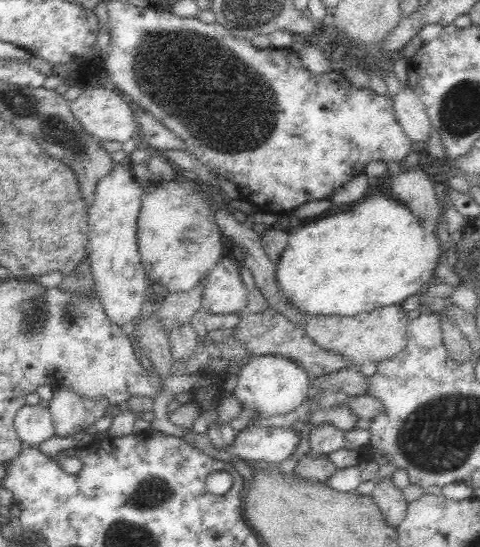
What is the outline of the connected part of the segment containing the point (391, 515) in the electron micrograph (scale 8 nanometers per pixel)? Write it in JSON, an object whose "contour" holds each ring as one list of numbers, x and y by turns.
{"contour":[[385,478,383,482,376,484,371,497,383,514,385,524,397,529,406,516,408,504,404,494,396,489,391,478]]}

